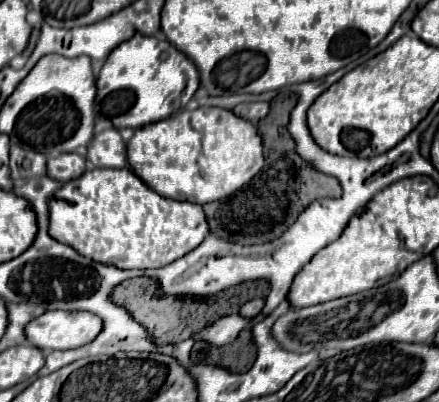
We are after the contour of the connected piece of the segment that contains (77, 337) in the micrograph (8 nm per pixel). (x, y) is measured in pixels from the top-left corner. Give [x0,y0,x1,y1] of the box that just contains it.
[24,311,102,349]

